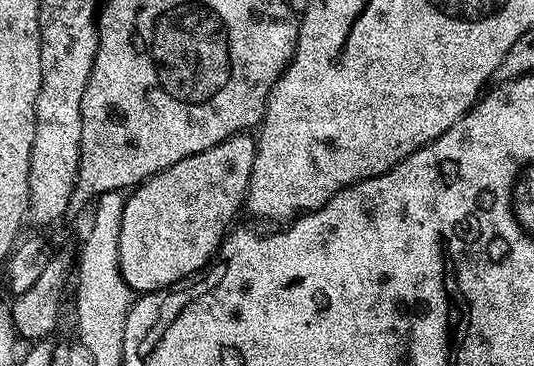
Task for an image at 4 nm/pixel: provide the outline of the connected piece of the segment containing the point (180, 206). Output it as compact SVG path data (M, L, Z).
M239 133L228 137L224 141L220 141L220 145L212 145L212 149L204 149L204 153L196 153L192 157L184 157L184 161L176 161L176 165L172 165L168 169L164 169L160 173L156 173L150 179L139 183L125 196L123 205L123 224L120 225L119 235L119 265L123 279L127 285L136 293L151 294L158 293L161 287L170 287L173 283L178 283L181 279L186 279L189 275L194 275L210 258L219 254L223 239L226 238L231 230L234 218L238 215L238 210L243 210L246 202L246 190L250 184L252 177L252 161L254 160L254 149L256 139L253 134Z

